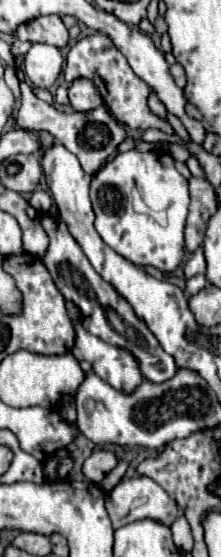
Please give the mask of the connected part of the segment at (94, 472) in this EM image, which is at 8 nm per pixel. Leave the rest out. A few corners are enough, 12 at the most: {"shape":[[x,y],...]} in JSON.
{"shape":[[94,451],[84,461],[82,473],[100,483],[116,467],[112,451]]}

